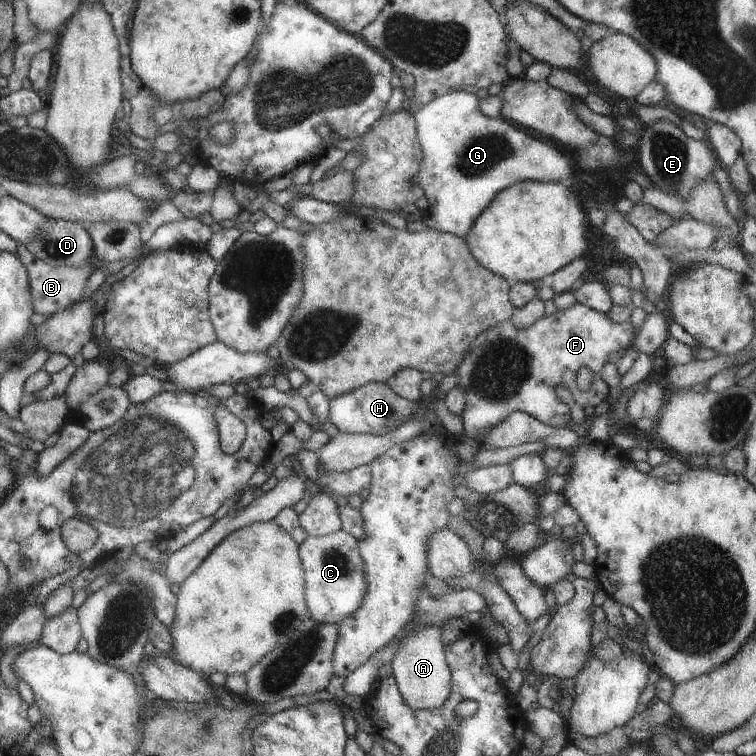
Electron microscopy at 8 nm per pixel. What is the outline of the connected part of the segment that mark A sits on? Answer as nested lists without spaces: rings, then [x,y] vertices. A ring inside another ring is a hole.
[[[441,627],[422,628],[412,632],[398,648],[391,669],[394,680],[397,682],[404,704],[410,710],[434,709],[442,706],[450,692],[452,692],[452,679],[450,668],[445,657],[445,645],[441,638]]]

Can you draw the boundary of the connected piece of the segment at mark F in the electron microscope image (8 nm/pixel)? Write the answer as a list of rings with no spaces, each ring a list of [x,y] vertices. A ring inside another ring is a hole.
[[[580,303],[550,316],[544,315],[526,328],[518,328],[507,320],[485,330],[470,344],[460,366],[453,372],[457,386],[466,394],[461,414],[464,434],[477,439],[502,424],[516,410],[552,428],[571,425],[570,409],[574,404],[584,410],[606,400],[610,387],[602,379],[600,370],[611,354],[624,352],[634,342],[635,333],[636,328],[630,321],[616,324],[608,314]],[[582,366],[594,372],[588,390],[580,390],[576,384]]]

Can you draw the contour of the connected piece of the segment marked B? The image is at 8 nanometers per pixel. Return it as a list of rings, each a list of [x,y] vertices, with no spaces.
[[[19,245],[18,249],[18,258],[24,262],[31,288],[32,310],[36,314],[50,316],[62,312],[68,306],[81,300],[88,278],[96,271],[90,260],[84,262],[82,266],[54,267],[46,264],[40,258],[36,258],[30,250],[26,250],[24,245]]]

